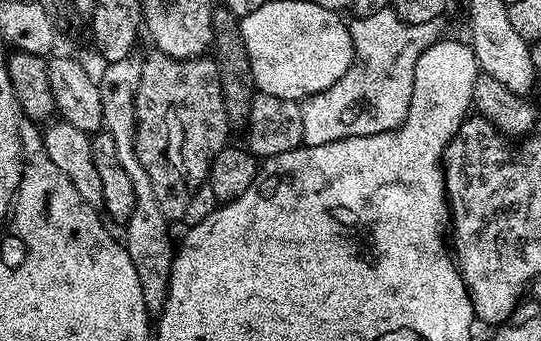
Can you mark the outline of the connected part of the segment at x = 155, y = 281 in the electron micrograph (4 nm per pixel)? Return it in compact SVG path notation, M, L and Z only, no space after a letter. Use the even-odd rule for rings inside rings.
M132 54L128 58L120 58L120 62L106 64L103 69L102 76L100 75L98 80L102 98L102 128L110 133L112 142L116 142L116 154L120 158L120 166L124 166L124 170L127 171L128 178L132 181L132 190L136 193L132 214L124 225L126 231L124 243L128 250L128 258L132 258L132 266L136 266L136 274L140 277L140 290L144 290L146 310L151 314L158 314L166 304L166 295L170 289L170 271L176 244L175 241L170 241L171 221L167 220L164 210L160 210L160 202L156 202L156 190L152 190L152 178L148 178L148 170L140 166L140 158L134 145L138 129L134 99L138 97L142 60Z

